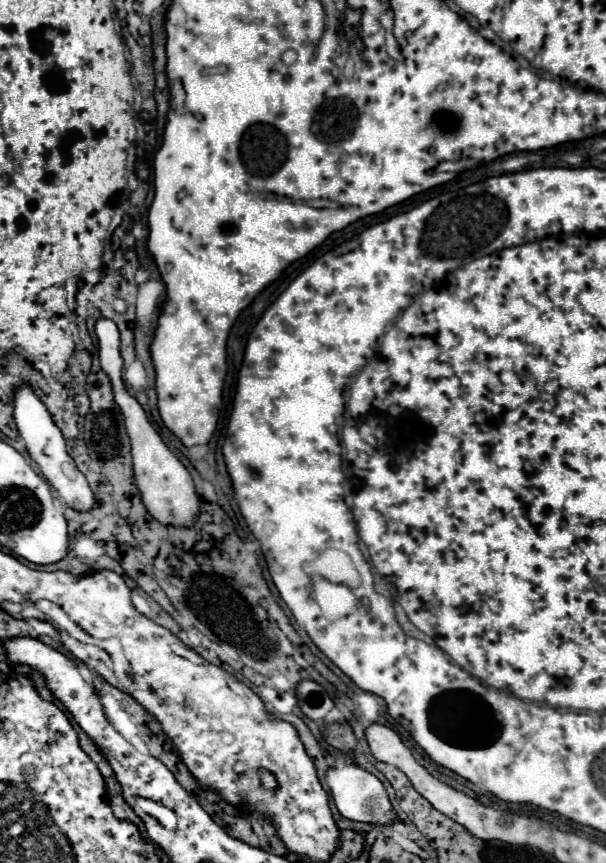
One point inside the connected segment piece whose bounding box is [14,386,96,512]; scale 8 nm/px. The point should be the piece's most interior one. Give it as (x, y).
(44, 441)

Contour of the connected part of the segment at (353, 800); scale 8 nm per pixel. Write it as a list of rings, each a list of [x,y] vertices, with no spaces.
[[[346,764],[340,768],[330,768],[326,774],[326,782],[330,786],[332,800],[344,818],[350,818],[356,822],[370,822],[370,824],[392,824],[394,822],[394,812],[392,812],[388,794],[382,782],[374,774],[362,770],[356,764]]]

